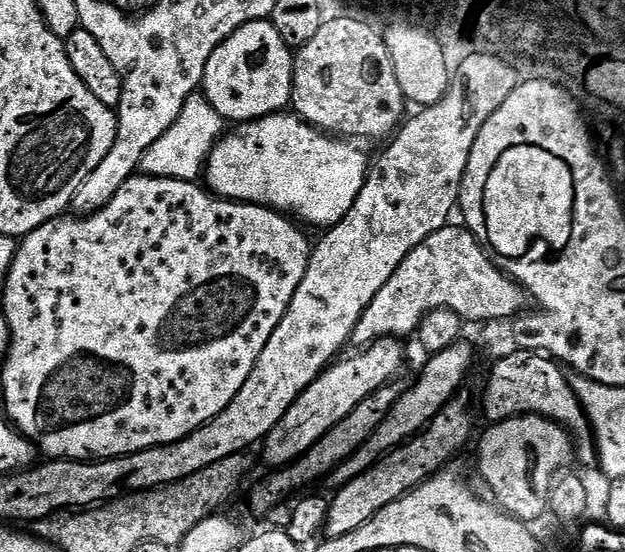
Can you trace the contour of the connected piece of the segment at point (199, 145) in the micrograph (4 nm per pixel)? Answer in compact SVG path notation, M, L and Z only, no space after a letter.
M204 93L188 95L179 117L175 117L175 125L171 125L171 129L167 129L167 133L163 133L147 153L143 153L140 170L146 175L164 179L200 180L213 146L221 139L226 127L226 120L209 104Z

